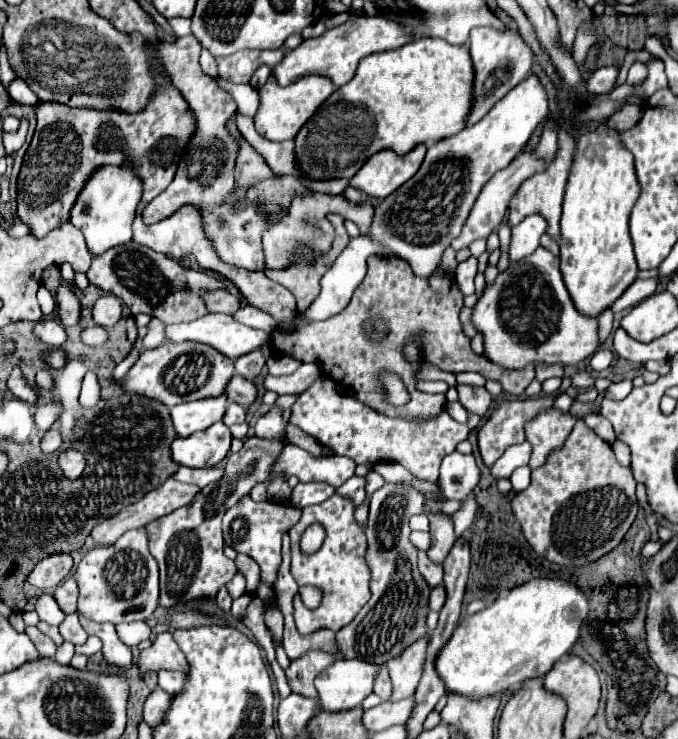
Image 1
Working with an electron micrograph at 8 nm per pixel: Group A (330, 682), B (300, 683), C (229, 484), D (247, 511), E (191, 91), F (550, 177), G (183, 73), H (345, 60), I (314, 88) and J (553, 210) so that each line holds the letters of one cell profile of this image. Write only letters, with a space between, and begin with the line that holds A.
A
B
C
D
E G
F J
H
I

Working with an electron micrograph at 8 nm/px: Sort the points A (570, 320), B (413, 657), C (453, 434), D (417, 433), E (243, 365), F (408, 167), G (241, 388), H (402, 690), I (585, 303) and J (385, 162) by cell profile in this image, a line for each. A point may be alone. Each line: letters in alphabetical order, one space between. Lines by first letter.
A
B H
C D
E
F J
G
I

